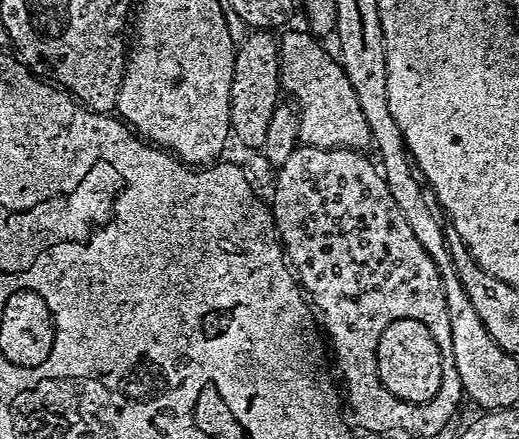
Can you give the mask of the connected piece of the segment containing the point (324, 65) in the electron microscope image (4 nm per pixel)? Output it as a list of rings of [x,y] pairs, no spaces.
[[[305,29],[289,30],[280,32],[277,56],[281,90],[286,96],[289,94],[299,108],[298,140],[306,147],[319,149],[361,151],[365,146],[368,148],[371,140],[367,117],[363,117],[363,109],[359,109],[359,100],[340,62],[321,48],[322,40],[318,36]]]

